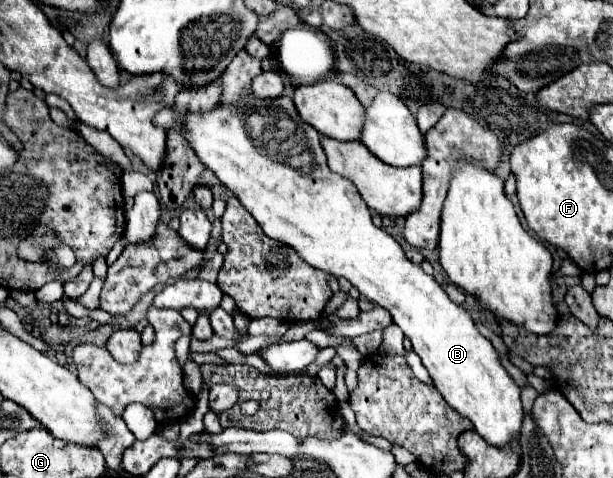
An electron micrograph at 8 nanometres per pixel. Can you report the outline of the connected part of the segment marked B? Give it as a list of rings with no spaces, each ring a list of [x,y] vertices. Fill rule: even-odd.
[[[250,93],[244,101],[218,103],[210,111],[188,111],[184,115],[178,115],[174,105],[164,105],[154,115],[154,125],[162,129],[180,129],[200,163],[206,169],[210,169],[220,179],[220,183],[246,207],[246,211],[258,221],[266,235],[296,249],[296,253],[308,265],[336,277],[346,277],[360,291],[362,297],[388,309],[392,321],[404,331],[404,335],[412,343],[412,349],[422,359],[422,365],[428,369],[434,387],[440,391],[440,395],[446,399],[450,407],[454,407],[458,413],[472,421],[474,429],[482,439],[486,439],[490,445],[502,447],[518,437],[524,419],[520,387],[502,367],[500,355],[496,353],[492,343],[478,331],[470,313],[462,305],[452,303],[440,287],[440,283],[436,283],[432,275],[424,273],[420,265],[410,263],[400,243],[372,223],[370,209],[364,205],[352,181],[336,173],[330,173],[326,165],[326,155],[320,145],[320,135],[314,127],[302,121],[290,97],[258,99]],[[298,153],[306,153],[310,167],[296,165]]]

